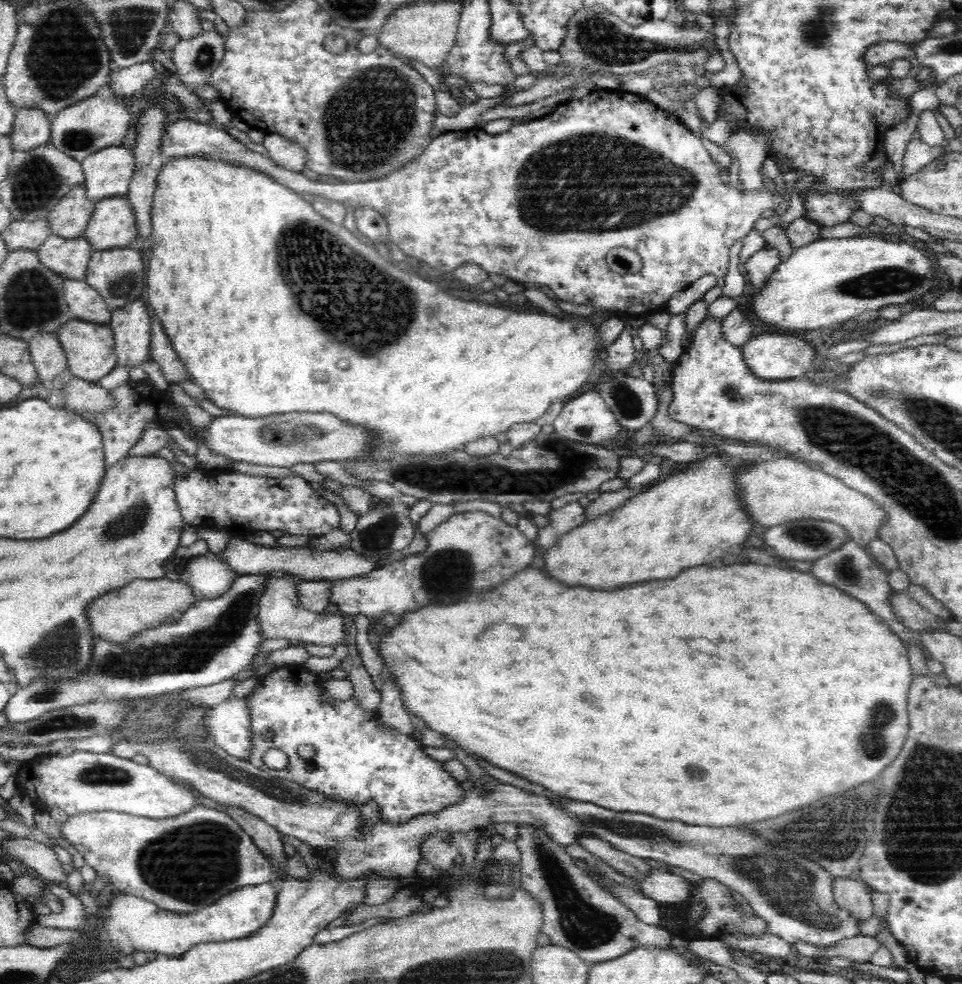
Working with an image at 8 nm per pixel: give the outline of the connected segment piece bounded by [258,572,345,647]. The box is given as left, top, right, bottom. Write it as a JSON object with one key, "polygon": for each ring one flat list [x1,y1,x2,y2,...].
{"polygon":[[270,573,272,576,264,582,263,594,259,600,258,623,262,629,262,640,286,638,333,647,337,644,344,644,343,614,316,613,301,609,299,602,296,601,296,582,299,579,292,577,289,573]]}

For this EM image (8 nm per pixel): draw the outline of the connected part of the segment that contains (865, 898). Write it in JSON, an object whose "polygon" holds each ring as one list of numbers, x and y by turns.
{"polygon":[[835,877,832,889,836,905,864,922,873,916,872,889,864,881]]}

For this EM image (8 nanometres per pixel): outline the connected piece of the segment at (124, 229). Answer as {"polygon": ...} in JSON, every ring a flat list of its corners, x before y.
{"polygon":[[124,196,104,198,96,203,83,236,96,250,136,246,136,216]]}

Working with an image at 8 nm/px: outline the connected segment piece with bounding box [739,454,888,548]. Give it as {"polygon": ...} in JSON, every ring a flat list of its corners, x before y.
{"polygon":[[787,454,773,455,772,462,760,462,752,470,741,474,741,488,744,493,744,506,755,524,776,526,800,519,830,521,842,525,856,544,865,548,868,542,879,538,880,526,888,522,888,513,879,502,860,491,845,486,838,478,826,473,808,462,792,458]]}

